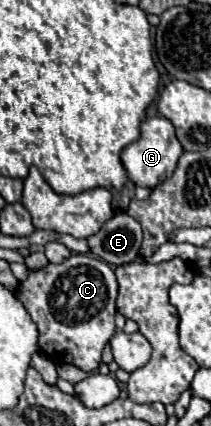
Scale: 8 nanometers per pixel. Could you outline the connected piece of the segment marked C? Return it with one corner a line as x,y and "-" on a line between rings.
70,255
58,265
46,265
38,271
28,271
28,277
18,285
16,297
28,309
40,331
40,349
54,363
70,363
82,371
96,371
102,361
102,351
116,331
116,297
118,281
114,271
94,255

